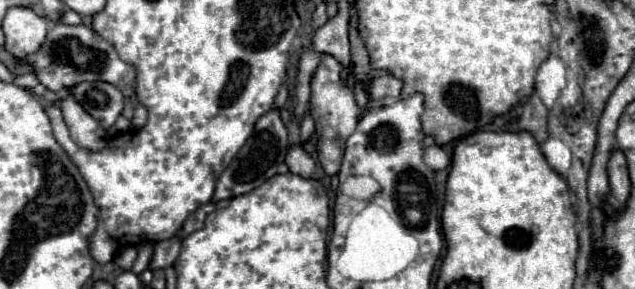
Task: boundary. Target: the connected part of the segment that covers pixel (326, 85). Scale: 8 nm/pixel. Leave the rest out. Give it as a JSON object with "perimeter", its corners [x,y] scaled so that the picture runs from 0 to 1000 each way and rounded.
{"perimeter":[[[509,187],[502,208],[502,228],[490,270],[490,339],[483,367],[487,394],[496,415],[496,457],[502,471],[499,484],[499,526],[502,526],[502,561],[515,609],[534,602],[537,581],[537,547],[543,519],[543,484],[559,457],[562,436],[562,401],[565,401],[565,367],[556,339],[556,304],[550,298],[546,277],[540,277],[540,228],[534,208],[528,208],[518,187]]]}

